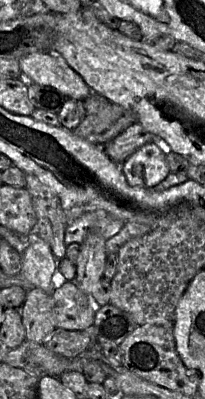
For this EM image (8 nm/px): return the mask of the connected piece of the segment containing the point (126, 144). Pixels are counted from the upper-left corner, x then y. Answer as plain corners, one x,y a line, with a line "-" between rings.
136,122
105,144
104,151
112,161
122,164
137,149
153,140
156,140
154,135

